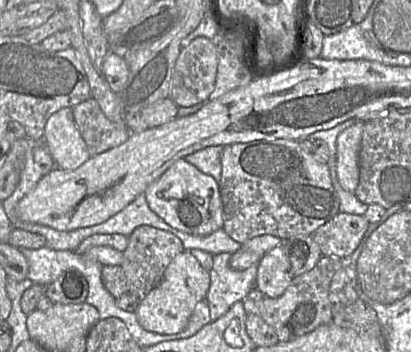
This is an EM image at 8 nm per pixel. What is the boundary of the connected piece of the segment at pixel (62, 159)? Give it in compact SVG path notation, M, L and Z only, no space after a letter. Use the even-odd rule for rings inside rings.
M69 107L61 108L49 117L42 144L53 158L55 168L73 170L90 158Z

